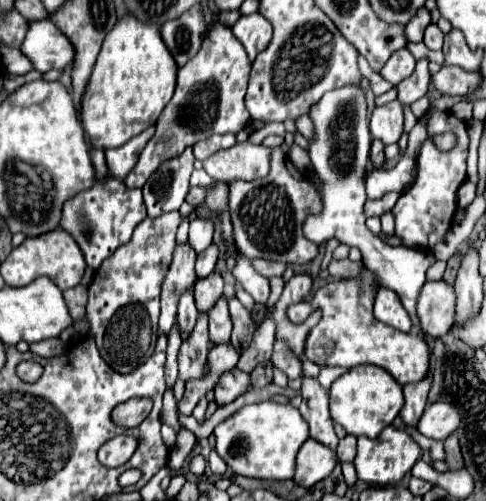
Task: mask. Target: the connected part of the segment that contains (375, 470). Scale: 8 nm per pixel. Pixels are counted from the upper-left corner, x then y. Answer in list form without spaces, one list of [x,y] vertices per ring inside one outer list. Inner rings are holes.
[[[390,425],[390,427],[386,427],[386,431],[382,431],[382,435],[378,439],[366,439],[364,435],[358,437],[358,453],[354,459],[356,475],[360,481],[366,481],[366,483],[394,485],[412,469],[412,465],[418,461],[420,453],[422,453],[422,449],[406,431]]]

